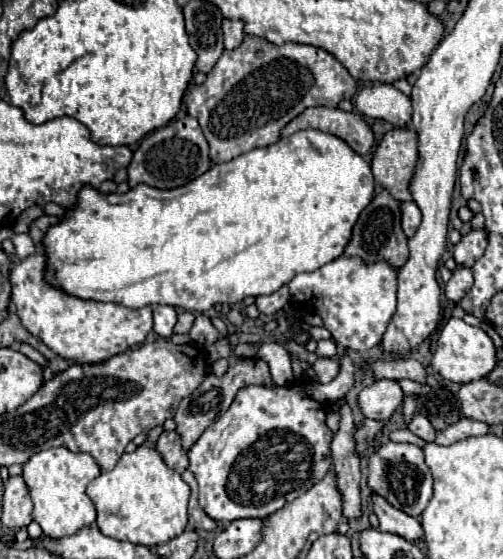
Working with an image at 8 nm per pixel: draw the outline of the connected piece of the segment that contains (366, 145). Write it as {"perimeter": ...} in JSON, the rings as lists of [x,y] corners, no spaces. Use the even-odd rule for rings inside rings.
{"perimeter":[[[315,106],[307,108],[303,114],[293,118],[281,132],[281,136],[291,136],[299,130],[319,128],[323,132],[331,132],[343,138],[357,154],[365,156],[375,146],[375,134],[367,120],[359,112],[345,112],[341,108],[325,108]]]}

